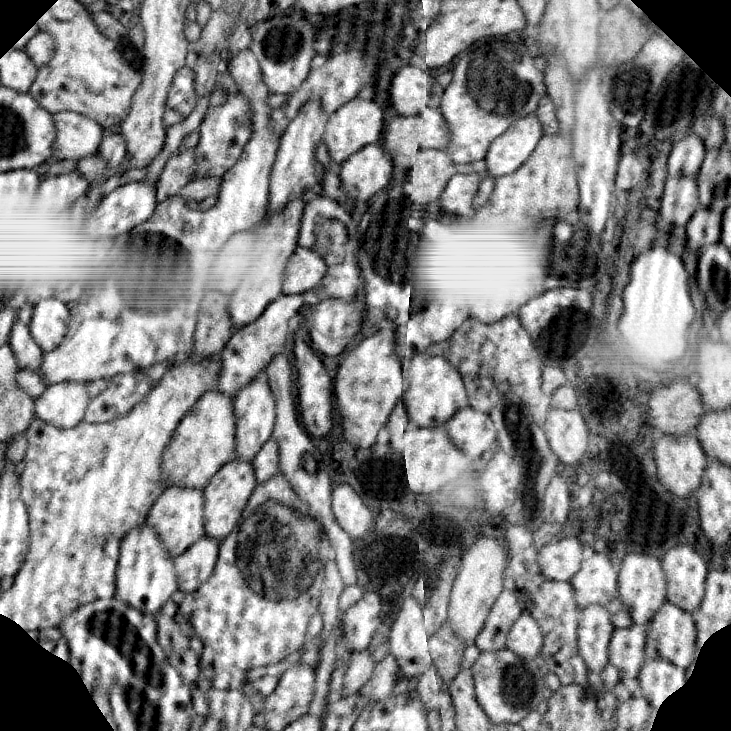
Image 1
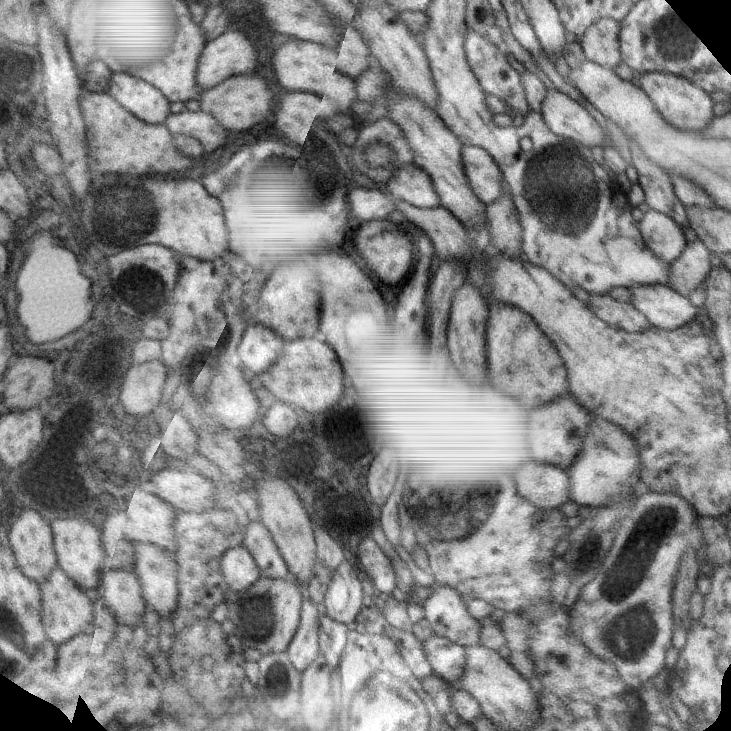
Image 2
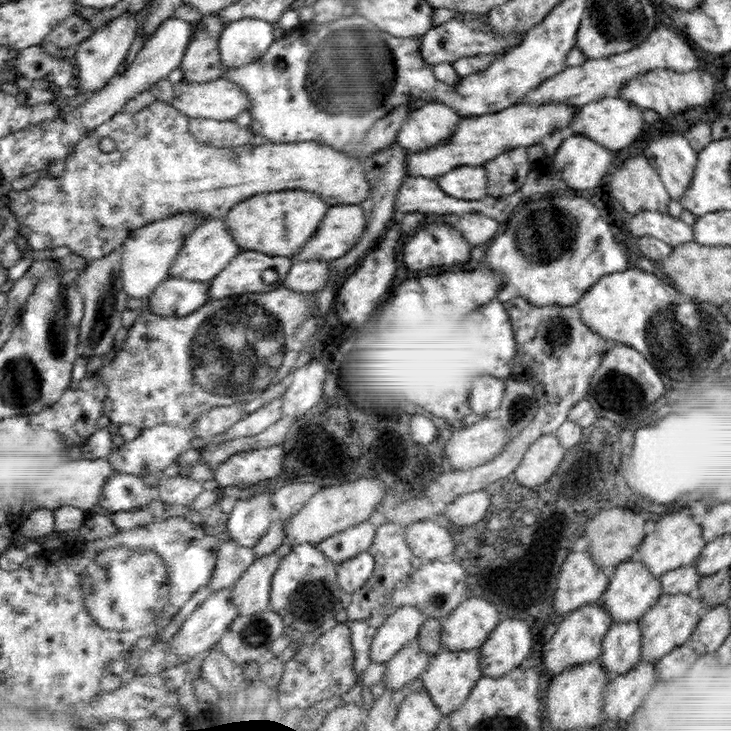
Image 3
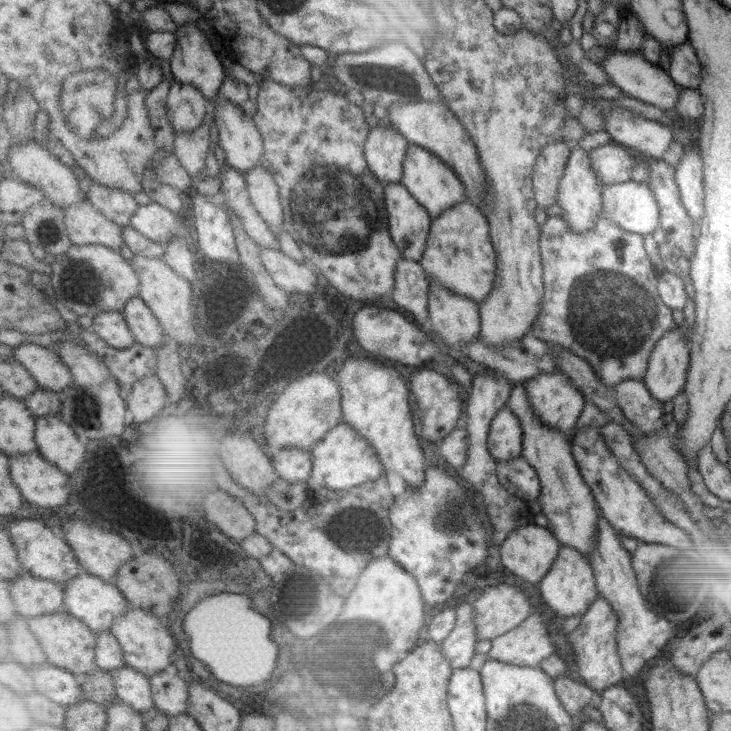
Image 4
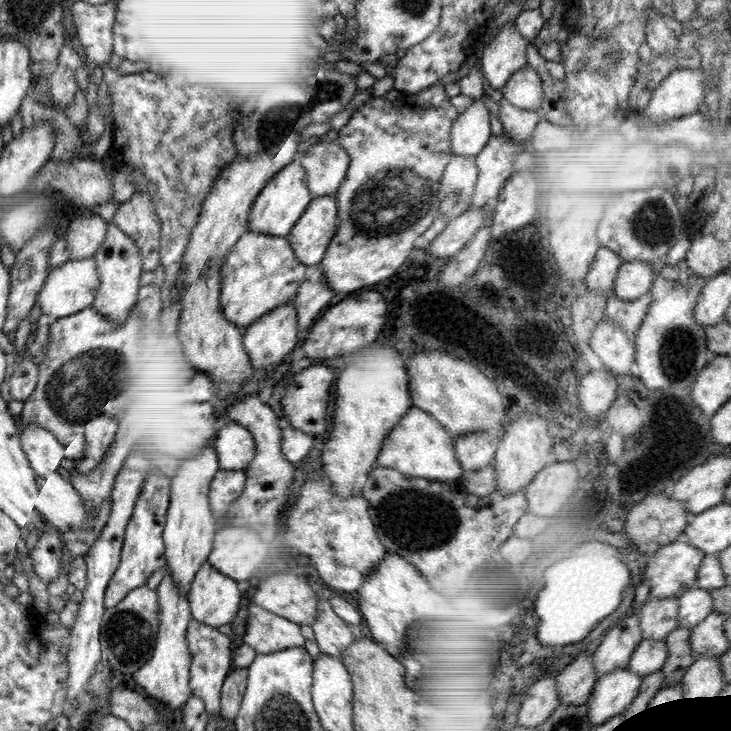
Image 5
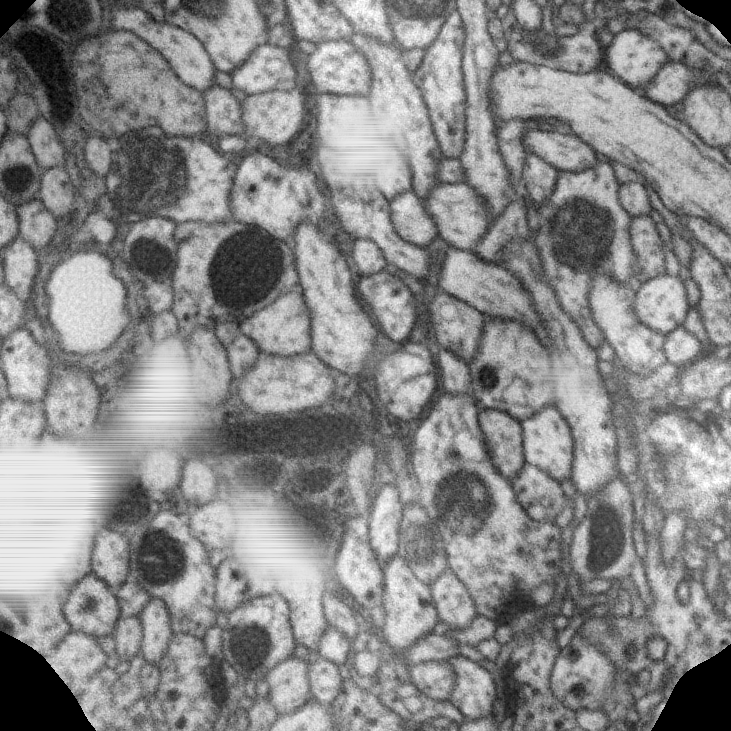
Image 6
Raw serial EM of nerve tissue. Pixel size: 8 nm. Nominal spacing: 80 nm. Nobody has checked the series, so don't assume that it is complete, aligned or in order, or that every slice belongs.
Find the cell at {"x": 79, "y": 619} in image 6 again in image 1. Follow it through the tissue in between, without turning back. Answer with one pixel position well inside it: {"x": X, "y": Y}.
{"x": 676, "y": 636}

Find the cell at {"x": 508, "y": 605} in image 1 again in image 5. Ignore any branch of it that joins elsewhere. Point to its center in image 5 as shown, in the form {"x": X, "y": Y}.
{"x": 600, "y": 277}

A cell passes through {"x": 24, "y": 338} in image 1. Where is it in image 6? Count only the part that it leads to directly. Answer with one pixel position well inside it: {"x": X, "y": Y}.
{"x": 681, "y": 344}

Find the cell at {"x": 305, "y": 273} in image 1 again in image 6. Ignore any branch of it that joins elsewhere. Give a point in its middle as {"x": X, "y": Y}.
{"x": 411, "y": 222}

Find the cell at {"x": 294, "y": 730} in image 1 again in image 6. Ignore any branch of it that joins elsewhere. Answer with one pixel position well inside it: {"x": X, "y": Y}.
{"x": 435, "y": 679}

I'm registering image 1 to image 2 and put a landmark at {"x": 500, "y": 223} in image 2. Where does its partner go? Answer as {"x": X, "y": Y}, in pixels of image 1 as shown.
{"x": 221, "y": 309}

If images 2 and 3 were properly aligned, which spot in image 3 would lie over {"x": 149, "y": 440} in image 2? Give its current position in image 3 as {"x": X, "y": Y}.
{"x": 495, "y": 496}

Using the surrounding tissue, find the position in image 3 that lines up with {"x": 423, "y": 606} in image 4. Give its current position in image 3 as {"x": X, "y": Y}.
{"x": 636, "y": 268}

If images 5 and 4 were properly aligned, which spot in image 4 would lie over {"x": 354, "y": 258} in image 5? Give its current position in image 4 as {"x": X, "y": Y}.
{"x": 373, "y": 266}

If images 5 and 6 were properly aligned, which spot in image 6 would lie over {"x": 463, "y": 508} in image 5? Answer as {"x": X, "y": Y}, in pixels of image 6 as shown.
{"x": 224, "y": 308}

